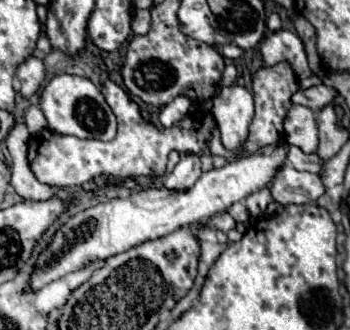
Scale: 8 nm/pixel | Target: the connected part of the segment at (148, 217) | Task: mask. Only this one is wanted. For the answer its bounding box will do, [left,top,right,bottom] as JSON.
[25,145,285,293]

